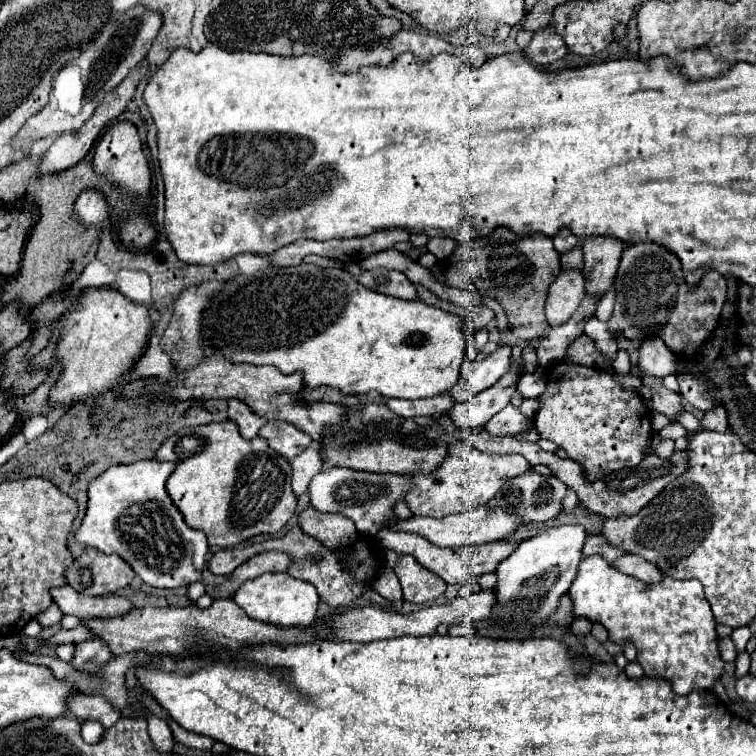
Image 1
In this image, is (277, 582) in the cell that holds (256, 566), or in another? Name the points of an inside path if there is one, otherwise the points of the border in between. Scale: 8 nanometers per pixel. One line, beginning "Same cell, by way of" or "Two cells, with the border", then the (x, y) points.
Two cells, with the border (233, 599), (236, 591), (246, 581), (257, 579), (260, 575), (265, 575), (266, 573), (285, 572)

